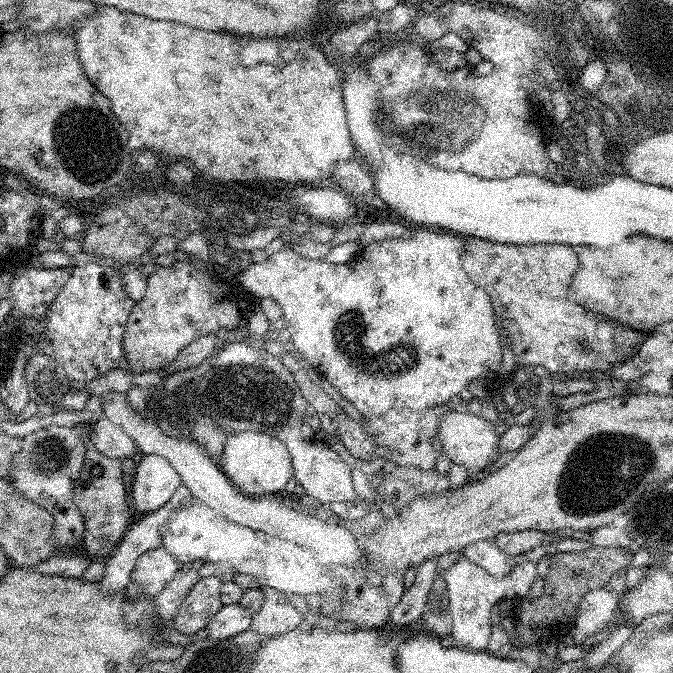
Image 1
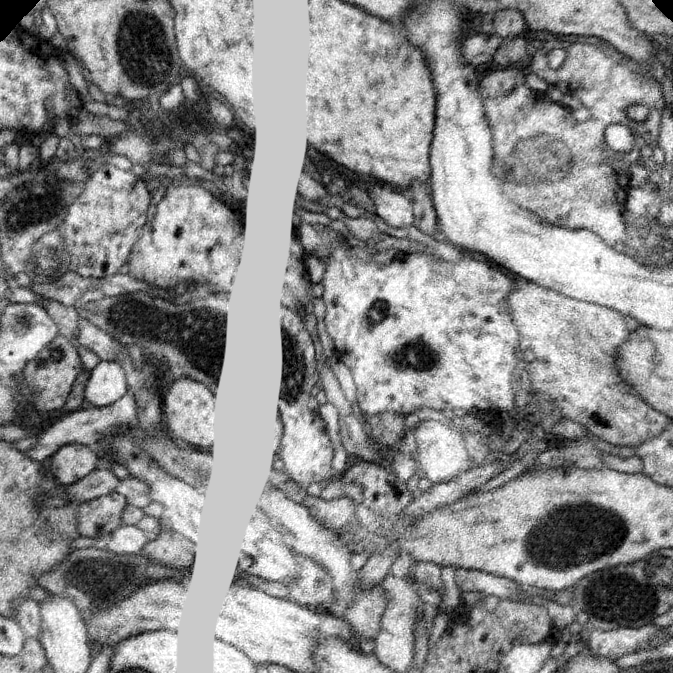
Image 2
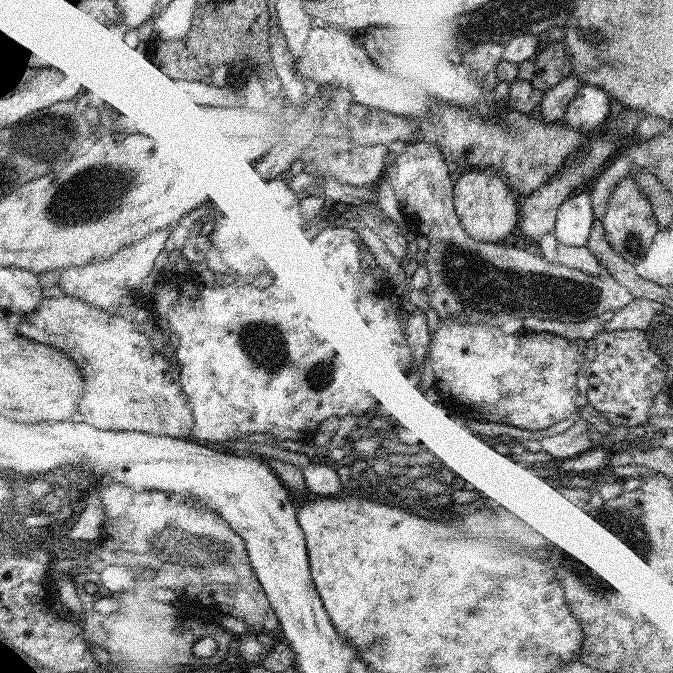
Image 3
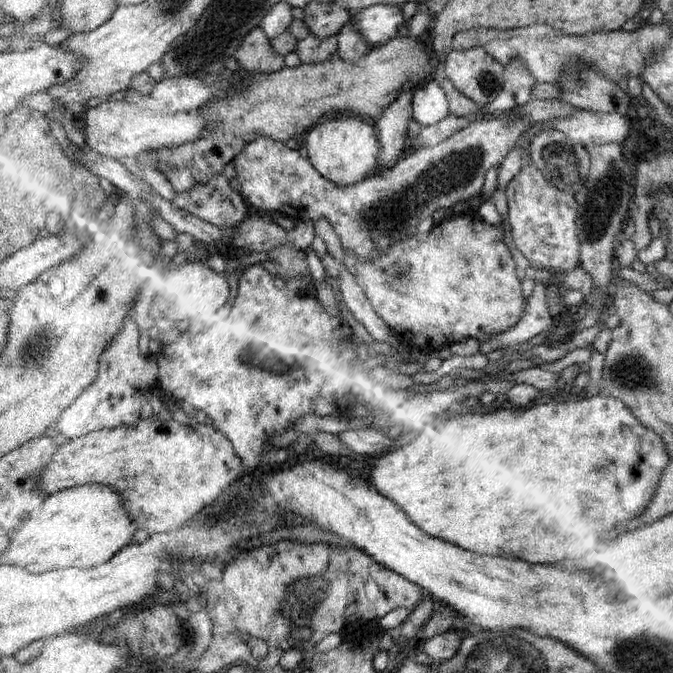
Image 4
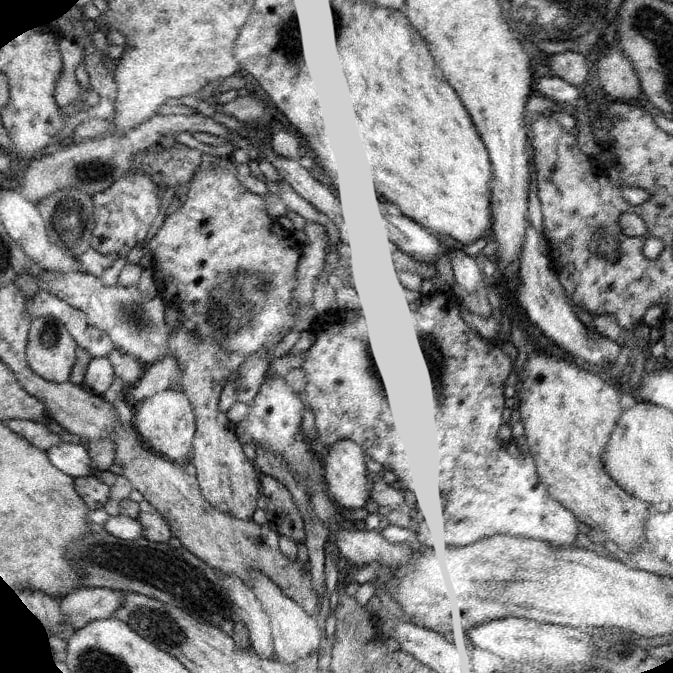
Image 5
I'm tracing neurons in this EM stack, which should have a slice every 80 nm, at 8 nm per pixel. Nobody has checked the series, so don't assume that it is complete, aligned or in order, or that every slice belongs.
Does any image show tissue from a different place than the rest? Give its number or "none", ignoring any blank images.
none

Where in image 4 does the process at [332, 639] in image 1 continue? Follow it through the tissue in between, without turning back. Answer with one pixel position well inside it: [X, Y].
[137, 36]

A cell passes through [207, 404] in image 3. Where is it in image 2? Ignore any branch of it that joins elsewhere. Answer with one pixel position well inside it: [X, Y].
[417, 331]

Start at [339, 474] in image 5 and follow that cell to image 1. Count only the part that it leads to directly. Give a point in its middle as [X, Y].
[469, 440]

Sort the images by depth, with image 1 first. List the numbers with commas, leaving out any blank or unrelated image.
1, 2, 3, 4, 5

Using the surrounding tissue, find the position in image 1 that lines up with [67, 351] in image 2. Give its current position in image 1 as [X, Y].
[106, 464]

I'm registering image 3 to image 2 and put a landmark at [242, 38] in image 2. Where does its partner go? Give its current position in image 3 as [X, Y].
[469, 608]

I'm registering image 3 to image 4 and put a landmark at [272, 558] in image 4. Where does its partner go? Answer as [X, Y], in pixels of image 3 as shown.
[160, 497]

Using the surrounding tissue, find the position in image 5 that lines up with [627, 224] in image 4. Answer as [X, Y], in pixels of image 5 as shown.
[73, 139]

